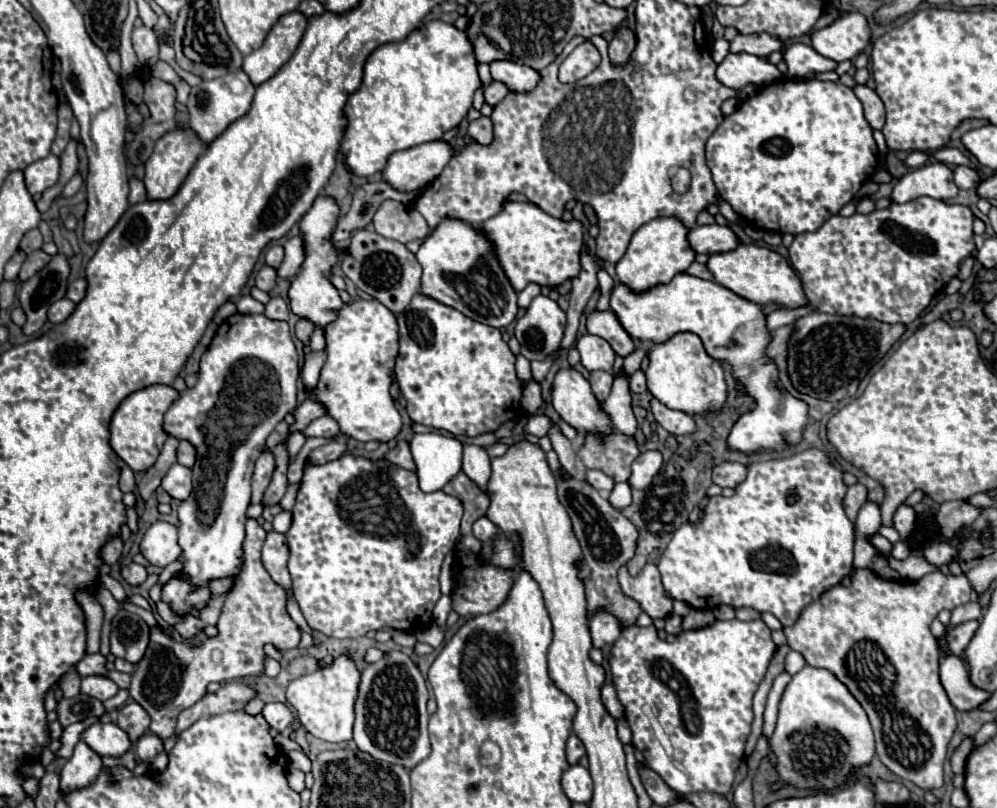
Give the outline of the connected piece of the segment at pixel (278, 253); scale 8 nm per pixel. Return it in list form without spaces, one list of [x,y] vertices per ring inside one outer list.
[[[271,245],[269,251],[267,251],[267,255],[265,255],[265,263],[277,269],[277,267],[281,265],[281,261],[283,261],[283,253],[285,253],[285,251],[283,251],[281,245]]]

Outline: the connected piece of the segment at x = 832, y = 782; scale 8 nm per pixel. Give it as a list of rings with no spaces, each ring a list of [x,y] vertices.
[[[805,665],[789,681],[781,705],[779,721],[771,737],[777,755],[779,777],[797,789],[835,789],[849,779],[853,767],[865,767],[875,755],[873,731],[867,713],[851,697],[851,691],[829,671]]]

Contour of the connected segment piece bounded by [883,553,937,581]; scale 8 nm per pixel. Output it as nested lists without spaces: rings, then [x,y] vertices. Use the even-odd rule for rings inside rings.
[[[883,553],[883,555],[887,555],[889,567],[895,569],[905,581],[917,581],[923,575],[927,575],[927,573],[931,573],[931,571],[937,569],[937,567],[929,565],[925,557],[913,557],[913,555],[909,555],[907,559],[901,561],[901,559],[895,559],[891,553]]]

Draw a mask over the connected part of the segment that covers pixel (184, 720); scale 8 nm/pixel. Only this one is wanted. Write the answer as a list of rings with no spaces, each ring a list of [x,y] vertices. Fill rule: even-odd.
[[[225,681],[217,693],[205,695],[201,701],[197,701],[193,707],[185,709],[179,715],[177,723],[177,735],[183,729],[189,729],[197,719],[203,717],[215,717],[221,713],[231,713],[231,711],[243,711],[245,705],[257,697],[255,687],[245,685],[241,681]]]

